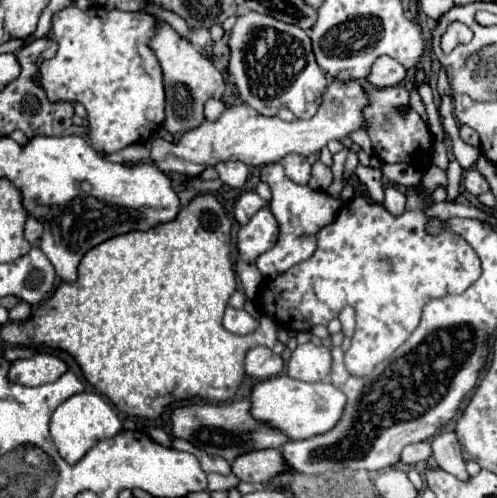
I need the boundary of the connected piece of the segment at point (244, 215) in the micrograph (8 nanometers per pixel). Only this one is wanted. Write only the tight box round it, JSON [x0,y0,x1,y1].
[235,191,265,225]

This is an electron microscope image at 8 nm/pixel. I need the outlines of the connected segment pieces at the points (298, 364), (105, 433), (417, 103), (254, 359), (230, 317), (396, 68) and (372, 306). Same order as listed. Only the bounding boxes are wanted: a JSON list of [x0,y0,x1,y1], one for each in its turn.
[[287,343,331,381],[51,391,121,465],[409,87,429,127],[245,347,283,379],[223,307,257,335],[367,55,405,87],[259,175,481,375]]

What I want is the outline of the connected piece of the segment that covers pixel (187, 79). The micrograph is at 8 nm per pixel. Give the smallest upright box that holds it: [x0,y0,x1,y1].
[151,27,225,133]

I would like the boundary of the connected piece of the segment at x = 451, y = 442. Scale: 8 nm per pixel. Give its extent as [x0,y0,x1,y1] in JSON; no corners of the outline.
[431,431,467,479]

